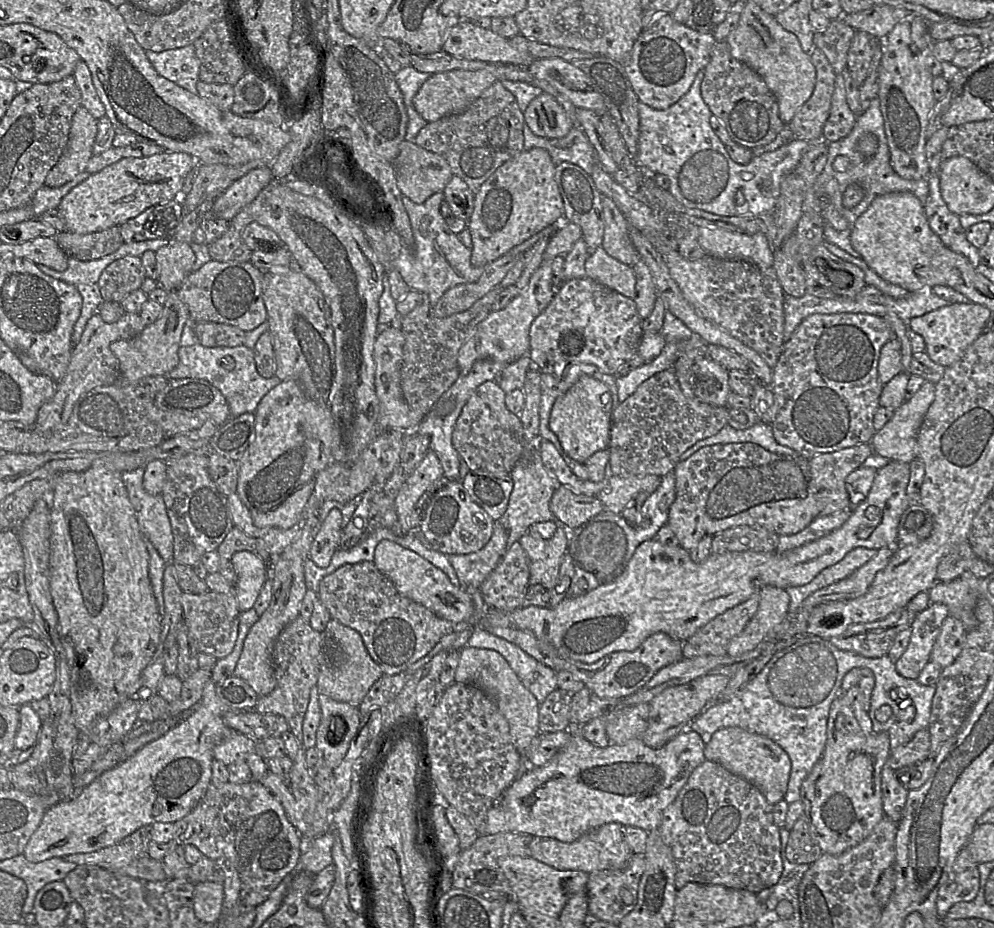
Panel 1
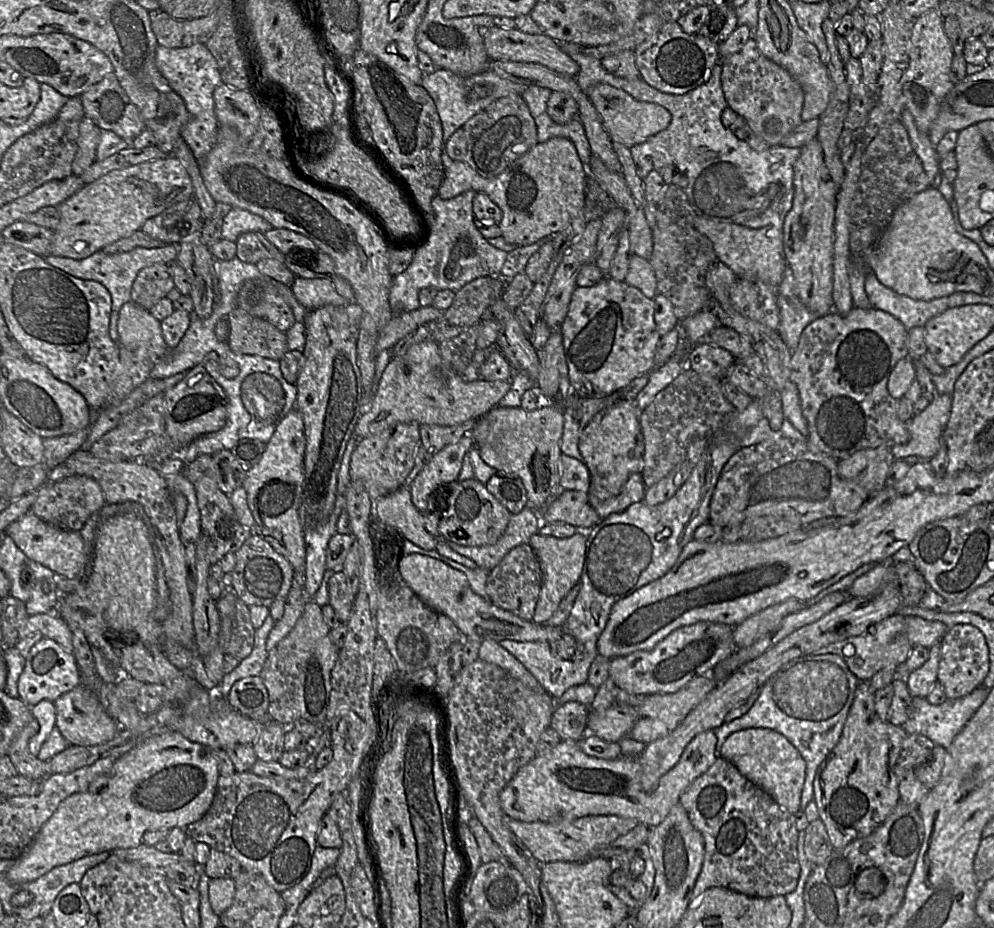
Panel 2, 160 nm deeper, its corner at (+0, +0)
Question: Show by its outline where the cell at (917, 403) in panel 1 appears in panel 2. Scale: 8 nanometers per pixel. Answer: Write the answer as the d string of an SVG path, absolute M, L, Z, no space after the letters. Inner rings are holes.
M939 394L923 411L905 422L910 439L905 444L896 444L890 448L895 459L917 456L921 460L929 460L934 457L942 446L951 403L951 396Z

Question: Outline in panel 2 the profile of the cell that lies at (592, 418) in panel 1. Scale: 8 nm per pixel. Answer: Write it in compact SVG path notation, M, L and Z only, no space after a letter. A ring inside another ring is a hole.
M620 401L614 406L597 413L584 427L578 448L590 473L589 498L604 501L618 495L631 474L640 473L645 449L639 423L640 410L634 402Z

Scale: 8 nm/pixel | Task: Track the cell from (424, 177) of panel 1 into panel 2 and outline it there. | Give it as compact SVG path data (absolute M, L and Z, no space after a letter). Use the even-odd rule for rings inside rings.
M553 137L537 143L525 155L519 157L501 174L486 178L467 163L454 160L444 152L445 176L437 196L449 199L468 190L486 193L502 210L503 217L498 226L506 242L517 247L533 244L543 237L565 228L585 208L585 179L587 169L580 160L572 141L564 137Z

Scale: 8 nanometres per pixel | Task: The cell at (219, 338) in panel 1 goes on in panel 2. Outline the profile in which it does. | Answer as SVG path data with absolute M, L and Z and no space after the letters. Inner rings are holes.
M235 308L225 318L230 326L227 344L234 353L280 361L289 350L286 332L266 319L241 308Z

